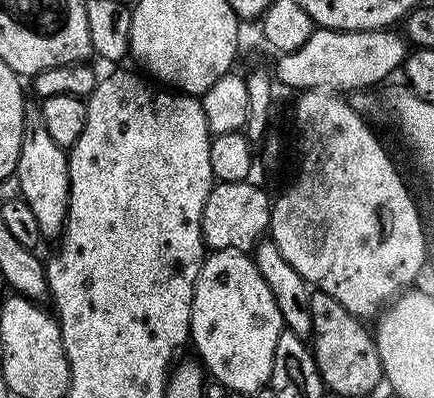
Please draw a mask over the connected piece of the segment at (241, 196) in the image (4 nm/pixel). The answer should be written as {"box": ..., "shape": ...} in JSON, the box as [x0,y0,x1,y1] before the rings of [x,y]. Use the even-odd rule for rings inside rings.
{"box":[200,182,271,253],"shape":[[[218,182],[213,185],[204,202],[200,218],[202,243],[210,252],[253,253],[259,240],[267,235],[270,226],[271,193],[265,192],[261,184],[240,182]]]}

